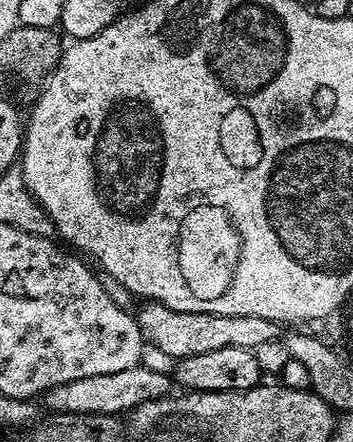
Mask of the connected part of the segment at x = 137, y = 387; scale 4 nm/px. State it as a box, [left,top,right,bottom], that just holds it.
[43,365,174,417]

